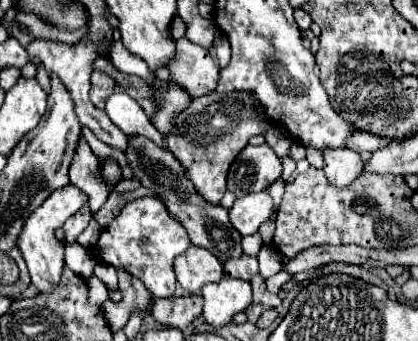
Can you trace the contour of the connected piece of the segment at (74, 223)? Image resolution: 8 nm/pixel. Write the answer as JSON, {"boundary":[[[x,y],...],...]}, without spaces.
{"boundary":[[[87,202],[87,204],[83,204],[83,206],[79,208],[79,212],[75,212],[75,214],[65,222],[63,230],[65,230],[67,242],[75,242],[77,234],[81,234],[81,232],[87,228],[89,220],[91,220],[91,208],[89,208],[89,202]]]}

